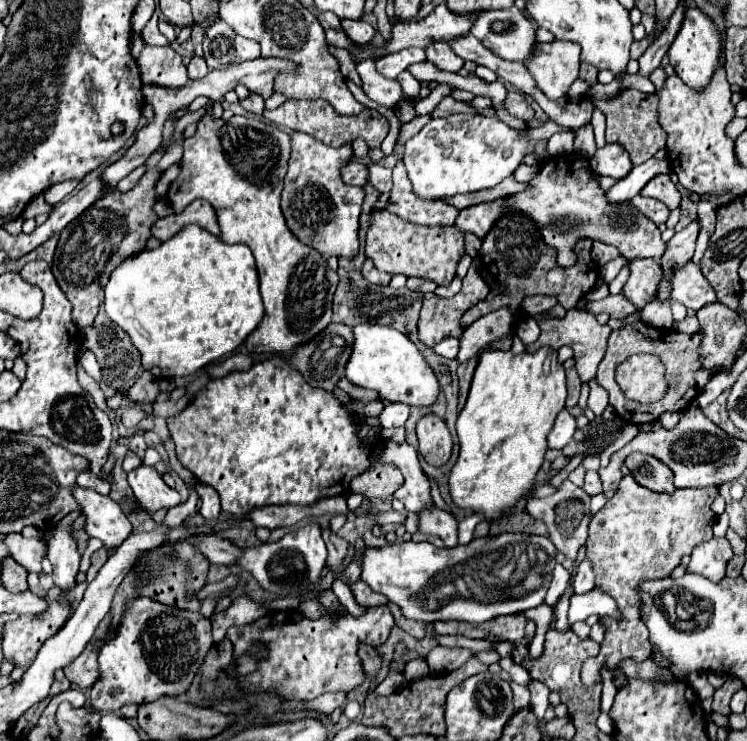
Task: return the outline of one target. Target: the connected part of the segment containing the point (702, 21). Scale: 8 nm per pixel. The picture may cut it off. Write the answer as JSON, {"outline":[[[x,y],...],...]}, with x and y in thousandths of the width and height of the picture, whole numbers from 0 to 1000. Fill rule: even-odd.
{"outline":[[[920,11],[914,35],[912,35],[904,57],[898,59],[893,76],[896,76],[898,89],[904,92],[904,100],[925,121],[936,124],[952,111],[960,92],[968,89],[968,78],[971,78],[971,73],[968,73],[968,43],[960,38],[960,32],[946,19],[941,19],[933,11]]]}

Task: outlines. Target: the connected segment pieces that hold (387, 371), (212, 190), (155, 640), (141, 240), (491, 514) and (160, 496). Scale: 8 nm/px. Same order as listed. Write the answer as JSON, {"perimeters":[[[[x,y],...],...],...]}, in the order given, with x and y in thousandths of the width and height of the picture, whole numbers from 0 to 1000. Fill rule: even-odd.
{"perimeters":[[[[481,437],[473,443],[475,470],[465,489],[465,513],[473,518],[507,529],[515,543],[539,543],[545,548],[577,548],[588,534],[588,513],[558,467],[534,445],[523,440]]],[[[282,154],[272,157],[264,167],[264,178],[248,189],[245,194],[245,227],[240,240],[226,254],[226,273],[232,283],[240,289],[253,278],[258,270],[277,270],[290,286],[293,305],[296,305],[296,324],[301,329],[331,329],[344,351],[347,364],[347,381],[349,381],[349,402],[355,410],[355,429],[347,437],[347,443],[333,451],[328,467],[333,478],[352,478],[365,475],[376,480],[392,480],[400,467],[408,462],[424,456],[435,440],[440,440],[446,426],[446,397],[454,381],[454,372],[448,364],[440,364],[438,370],[438,348],[419,337],[416,332],[408,332],[398,321],[392,321],[392,313],[387,305],[382,305],[382,291],[376,289],[376,256],[379,256],[379,240],[384,235],[384,221],[390,211],[390,184],[373,170],[355,167],[341,159],[328,157],[312,157],[309,162],[285,162]]],[[[199,807],[175,812],[162,834],[159,856],[135,874],[135,918],[122,928],[122,953],[133,961],[154,961],[165,950],[199,950],[218,939],[242,939],[285,872],[282,837],[269,826],[250,826]]],[[[199,227],[173,259],[154,256],[143,262],[138,267],[138,278],[122,278],[82,313],[71,351],[71,370],[98,413],[95,426],[103,443],[111,445],[124,437],[133,413],[138,410],[138,389],[146,378],[146,370],[167,348],[194,337],[194,329],[202,321],[202,305],[210,300],[205,278],[210,273],[207,248],[213,240],[216,229]]],[[[732,467],[714,478],[644,475],[625,545],[612,564],[617,610],[601,642],[601,659],[614,686],[647,694],[649,702],[665,702],[711,661],[732,610],[732,586],[759,537],[756,497],[746,489],[743,475],[735,505],[727,502],[727,486],[735,475],[740,472]]],[[[189,626],[183,634],[173,637],[170,642],[178,664],[181,664],[181,672],[186,677],[186,683],[191,688],[197,688],[199,694],[221,686],[232,686],[232,683],[240,683],[245,677],[245,672],[240,669],[237,661],[226,659],[218,645],[210,640],[207,632],[202,629],[194,629]]]]}

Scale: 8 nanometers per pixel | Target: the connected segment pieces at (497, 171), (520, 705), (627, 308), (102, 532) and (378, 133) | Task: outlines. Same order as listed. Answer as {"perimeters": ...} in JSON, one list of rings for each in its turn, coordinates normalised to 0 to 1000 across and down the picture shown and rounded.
{"perimeters":[[[[604,154],[598,159],[577,162],[564,173],[564,178],[545,189],[539,219],[556,262],[569,270],[588,270],[593,265],[665,251],[689,235],[689,229],[700,221],[705,202],[708,186],[671,165],[665,157]]],[[[684,920],[684,928],[687,928],[687,953],[689,953],[689,961],[705,955],[708,953],[708,928],[700,926],[700,923],[692,923],[692,920]]],[[[826,397],[826,399],[813,399],[802,408],[786,408],[786,418],[794,421],[794,424],[802,424],[802,421],[813,421],[818,429],[837,429],[842,424],[855,424],[858,418],[853,418],[853,413],[847,413],[842,405],[834,402],[834,397]]],[[[100,659],[100,672],[111,686],[111,696],[116,699],[114,718],[122,726],[135,729],[143,742],[167,731],[178,710],[157,677],[114,659]]],[[[384,135],[368,148],[352,148],[352,159],[368,165],[369,169],[384,170],[390,175],[408,178],[438,197],[456,200],[459,194],[470,194],[475,186],[486,186],[494,200],[507,200],[515,184],[521,181],[521,165],[502,148],[483,148],[478,157],[456,157],[446,148],[446,143],[435,135]]]]}

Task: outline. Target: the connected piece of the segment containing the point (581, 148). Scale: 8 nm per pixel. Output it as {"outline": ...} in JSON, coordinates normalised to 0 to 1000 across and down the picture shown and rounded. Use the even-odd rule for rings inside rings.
{"outline":[[[791,167],[783,170],[783,173],[775,173],[772,178],[772,186],[770,186],[770,205],[775,208],[783,208],[783,211],[794,211],[797,208],[797,189],[794,189],[794,173]]]}

